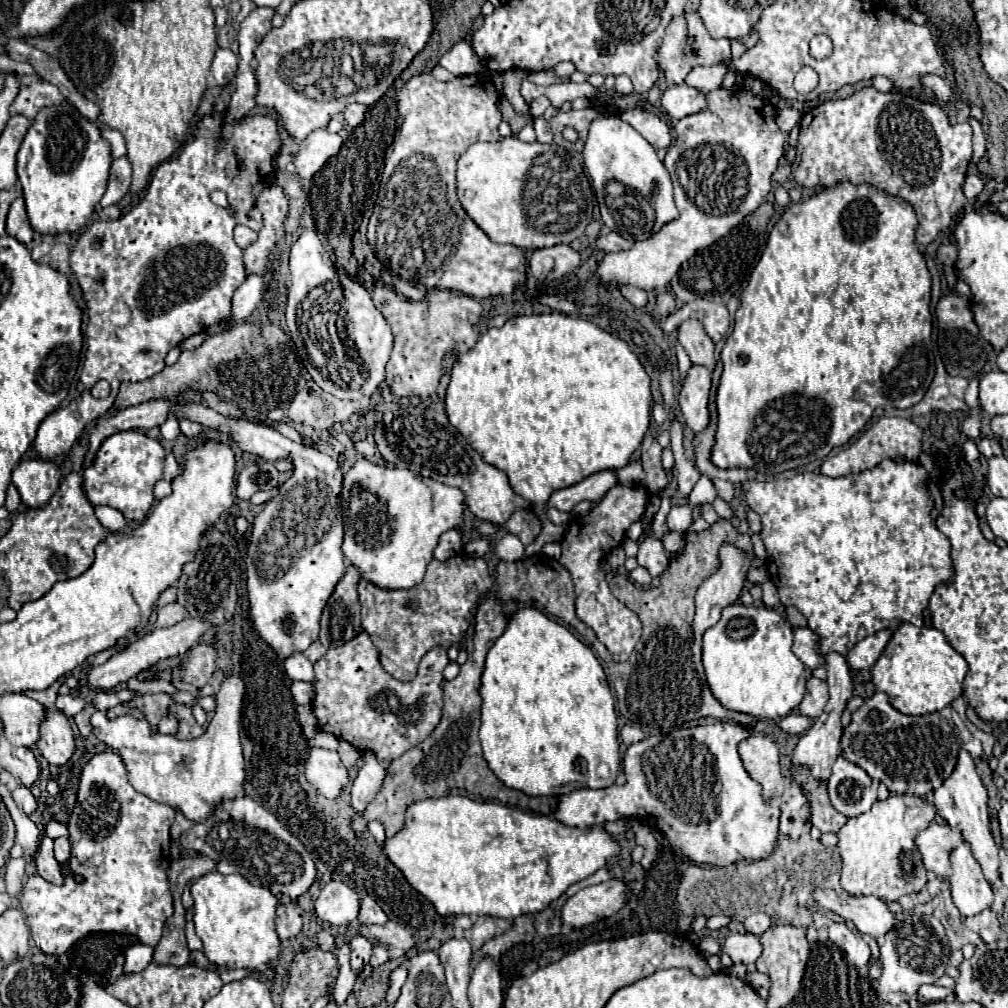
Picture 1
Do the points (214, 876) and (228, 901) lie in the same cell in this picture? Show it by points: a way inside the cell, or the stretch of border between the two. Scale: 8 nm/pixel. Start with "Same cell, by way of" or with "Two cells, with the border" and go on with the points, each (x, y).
Same cell, by way of (219, 889)

